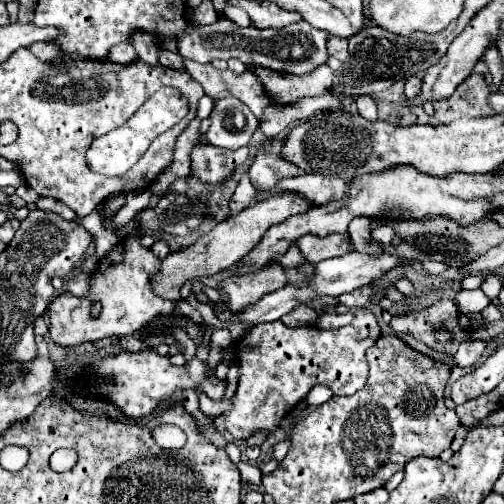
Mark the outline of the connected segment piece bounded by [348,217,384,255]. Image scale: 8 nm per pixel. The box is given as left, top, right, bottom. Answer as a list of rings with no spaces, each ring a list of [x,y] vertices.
[[[356,217],[350,221],[350,227],[348,227],[348,233],[350,233],[350,239],[354,243],[354,249],[360,251],[360,253],[370,253],[370,255],[380,255],[382,245],[374,243],[370,231],[368,231],[368,225],[372,223],[372,219],[366,219],[366,217]]]

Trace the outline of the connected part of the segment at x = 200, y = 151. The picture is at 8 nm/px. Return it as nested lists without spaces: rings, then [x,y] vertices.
[[[196,145],[190,159],[190,177],[208,185],[220,185],[234,175],[240,163],[248,159],[248,147],[240,147],[240,151],[220,151],[220,147],[212,145]]]

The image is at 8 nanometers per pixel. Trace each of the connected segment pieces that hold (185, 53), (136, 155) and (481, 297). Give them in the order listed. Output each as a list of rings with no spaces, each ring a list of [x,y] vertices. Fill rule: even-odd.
[[[220,17],[212,25],[194,27],[192,31],[184,33],[178,39],[178,53],[182,57],[198,61],[198,63],[210,63],[214,59],[236,57],[244,65],[248,65],[252,61],[258,67],[276,69],[276,71],[288,73],[288,75],[308,75],[308,71],[316,71],[316,67],[320,67],[320,63],[324,63],[324,65],[328,63],[328,49],[326,49],[328,33],[314,29],[304,21],[288,25],[288,29],[284,33],[286,33],[286,37],[280,37],[278,29],[260,31],[258,27],[252,27],[252,25],[238,27],[228,17],[224,17],[224,19]]]
[[[162,87],[160,91],[156,91],[156,95],[152,95],[132,115],[132,119],[128,119],[128,123],[124,123],[118,129],[110,131],[110,133],[106,133],[102,137],[98,137],[92,143],[92,147],[86,153],[90,169],[96,171],[96,173],[102,173],[102,175],[108,175],[108,177],[124,175],[146,153],[150,141],[154,141],[166,129],[174,127],[186,113],[188,113],[188,99],[184,99],[184,95],[180,95],[178,91],[172,91],[170,87]]]
[[[462,289],[456,293],[454,303],[458,303],[458,309],[462,313],[480,313],[484,307],[490,305],[490,299],[480,289],[474,289],[474,291]]]

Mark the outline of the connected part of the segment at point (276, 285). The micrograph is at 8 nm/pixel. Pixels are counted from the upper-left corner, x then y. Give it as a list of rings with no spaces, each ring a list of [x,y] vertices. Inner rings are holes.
[[[270,263],[268,267],[254,273],[226,277],[224,281],[220,281],[220,287],[228,295],[228,303],[224,309],[240,311],[242,307],[262,299],[262,295],[278,291],[286,283],[288,283],[288,277],[280,263]]]

